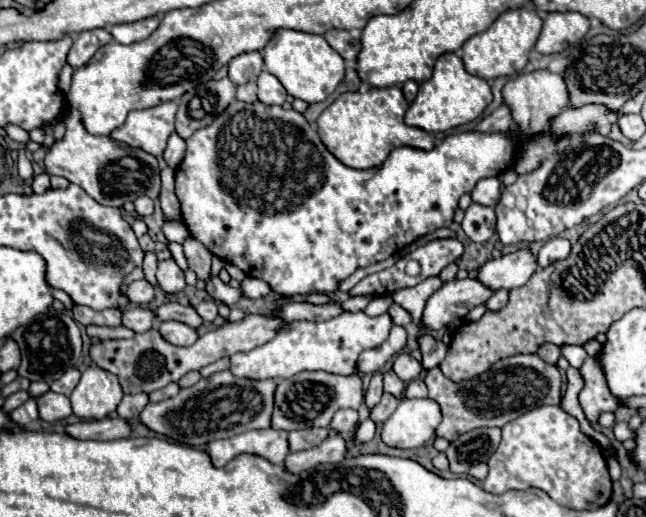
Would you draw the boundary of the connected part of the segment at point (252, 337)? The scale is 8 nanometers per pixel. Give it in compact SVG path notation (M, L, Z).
M246 316L240 322L220 326L204 336L200 336L192 346L182 348L166 342L158 330L140 332L130 340L100 340L90 346L90 358L102 370L108 370L120 378L120 386L124 394L138 394L138 392L154 392L164 388L170 382L178 382L186 372L200 370L222 356L232 356L236 352L252 350L268 340L274 338L276 330L282 328L284 322L272 316Z

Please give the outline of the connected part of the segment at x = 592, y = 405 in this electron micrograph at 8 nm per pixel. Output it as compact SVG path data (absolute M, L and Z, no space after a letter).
M588 356L586 362L584 362L584 366L580 368L580 372L582 372L582 378L584 378L584 388L578 394L578 402L580 402L582 410L584 410L586 420L590 422L590 426L594 426L598 422L598 418L600 418L602 412L614 412L614 410L618 410L622 406L622 398L616 398L608 390L608 384L604 382L604 370L600 370L600 362L596 362L596 356Z

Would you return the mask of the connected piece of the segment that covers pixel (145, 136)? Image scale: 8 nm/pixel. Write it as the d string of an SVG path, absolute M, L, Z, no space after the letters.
M164 102L146 110L134 110L128 114L124 126L114 130L110 136L128 146L142 148L152 156L162 156L166 140L174 132L174 116L174 102Z

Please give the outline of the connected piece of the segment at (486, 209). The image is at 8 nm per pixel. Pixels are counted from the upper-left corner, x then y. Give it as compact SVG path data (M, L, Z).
M472 202L462 220L462 230L472 242L486 242L496 232L496 214L492 206L480 206Z

